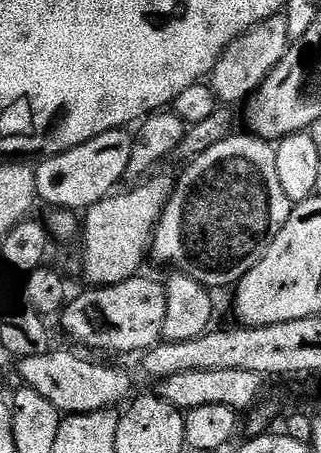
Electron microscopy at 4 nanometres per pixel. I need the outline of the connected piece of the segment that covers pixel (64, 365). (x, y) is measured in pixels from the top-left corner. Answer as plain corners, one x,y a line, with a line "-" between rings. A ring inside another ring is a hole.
51,349
43,355
21,360
17,365
21,382
40,393
40,397
48,397
57,411
66,415
83,415
117,408
121,399
131,398
130,390
134,387
128,372
118,367
105,367
102,363
89,363
70,351

